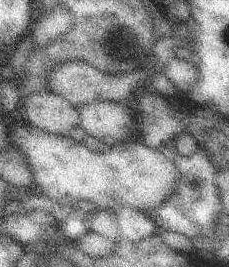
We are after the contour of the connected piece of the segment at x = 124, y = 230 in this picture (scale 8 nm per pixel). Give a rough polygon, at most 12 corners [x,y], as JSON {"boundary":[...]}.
{"boundary":[[125,206],[115,216],[127,242],[159,232],[153,218]]}

